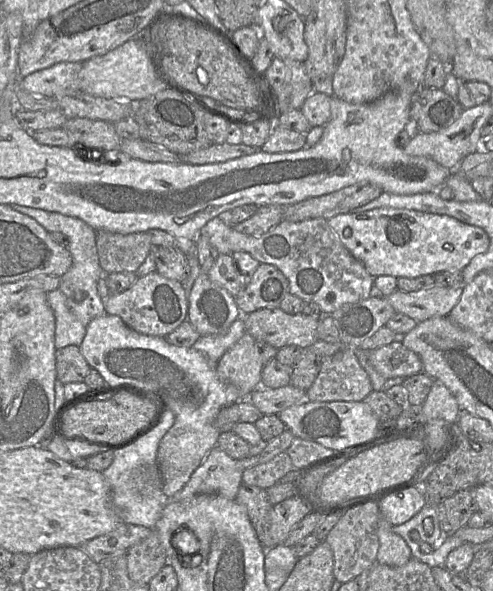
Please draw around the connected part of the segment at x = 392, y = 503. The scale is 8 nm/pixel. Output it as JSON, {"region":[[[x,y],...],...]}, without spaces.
{"region":[[[416,486],[386,496],[378,506],[384,519],[392,525],[401,525],[417,515],[426,504],[423,491]]]}

